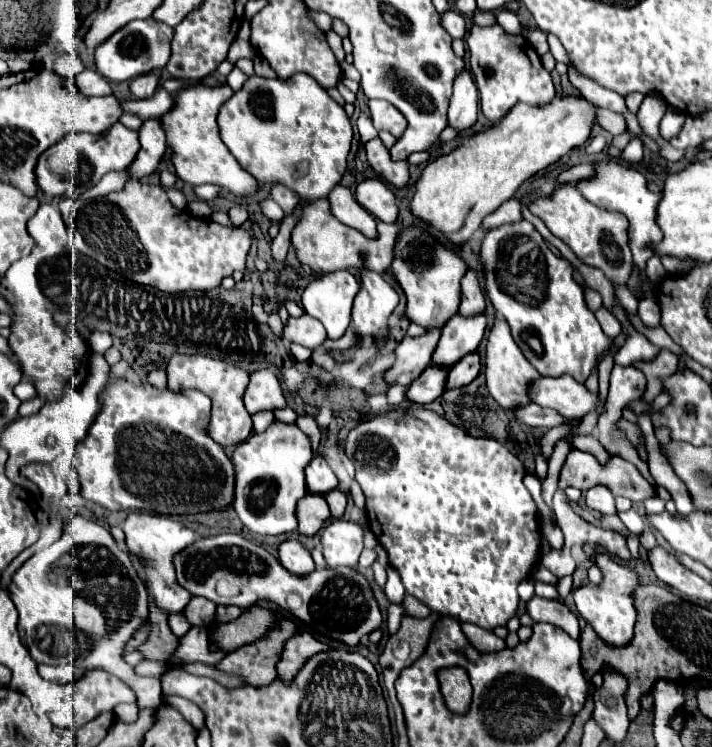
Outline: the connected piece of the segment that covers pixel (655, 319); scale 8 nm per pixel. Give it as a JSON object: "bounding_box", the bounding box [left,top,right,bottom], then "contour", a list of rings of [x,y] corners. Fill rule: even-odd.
{"bounding_box":[637,297,661,327],"contour":[[[653,297],[639,301],[637,315],[639,315],[639,319],[643,321],[645,327],[659,327],[659,323],[661,323],[661,309],[659,309],[659,305]]]}

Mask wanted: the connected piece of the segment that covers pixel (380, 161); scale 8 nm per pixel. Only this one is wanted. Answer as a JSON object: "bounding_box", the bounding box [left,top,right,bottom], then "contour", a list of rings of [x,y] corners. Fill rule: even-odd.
{"bounding_box":[365,139,409,189],"contour":[[[377,139],[365,143],[367,163],[371,171],[381,177],[385,183],[393,185],[395,189],[405,189],[409,183],[409,163],[407,161],[393,161],[389,149]]]}

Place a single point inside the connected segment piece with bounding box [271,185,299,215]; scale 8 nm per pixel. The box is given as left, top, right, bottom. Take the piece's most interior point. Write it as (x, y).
(285, 197)

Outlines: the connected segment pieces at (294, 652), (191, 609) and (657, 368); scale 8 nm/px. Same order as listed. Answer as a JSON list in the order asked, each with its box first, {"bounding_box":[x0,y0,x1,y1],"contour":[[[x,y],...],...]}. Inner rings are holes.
[{"bounding_box":[277,629,329,681],"contour":[[[301,629],[299,635],[293,635],[291,639],[287,639],[285,647],[283,647],[283,655],[281,655],[281,663],[277,667],[277,675],[283,681],[291,681],[293,675],[299,671],[299,667],[303,667],[303,663],[319,653],[319,651],[327,651],[329,645],[317,641],[309,631]]]},{"bounding_box":[183,597,215,627],"contour":[[[191,597],[191,601],[183,609],[183,615],[191,625],[209,627],[213,623],[215,603],[211,603],[209,599],[203,599],[203,597]]]},{"bounding_box":[635,349,679,402],"contour":[[[661,349],[657,359],[653,359],[651,363],[635,363],[635,367],[639,367],[647,377],[647,391],[642,395],[644,401],[652,402],[661,393],[663,379],[675,375],[677,363],[679,363],[677,355],[671,353],[669,349]]]}]

